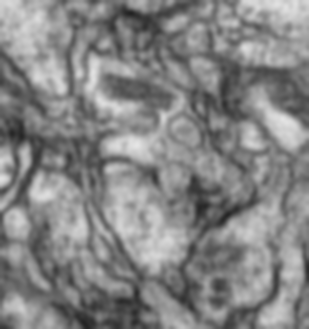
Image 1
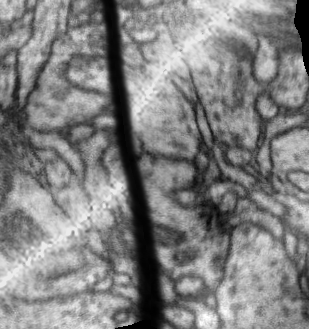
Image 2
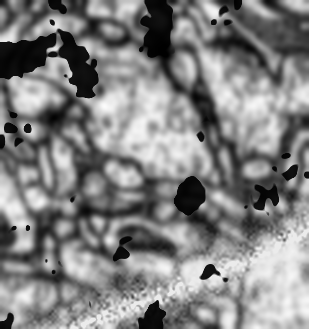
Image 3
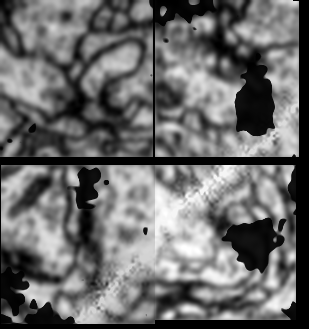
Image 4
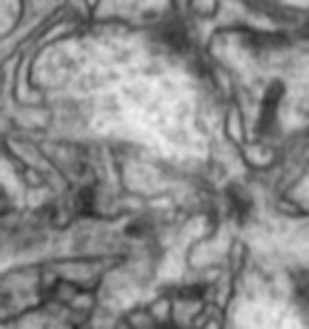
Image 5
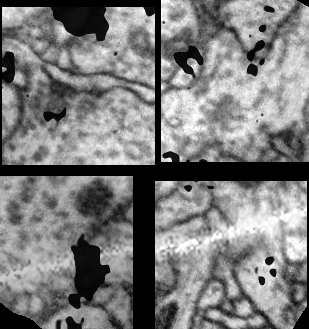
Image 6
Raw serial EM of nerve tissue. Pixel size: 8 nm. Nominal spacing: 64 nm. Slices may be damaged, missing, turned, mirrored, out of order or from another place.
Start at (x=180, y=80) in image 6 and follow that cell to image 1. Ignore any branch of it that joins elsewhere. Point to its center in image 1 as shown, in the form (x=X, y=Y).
(x=54, y=157)

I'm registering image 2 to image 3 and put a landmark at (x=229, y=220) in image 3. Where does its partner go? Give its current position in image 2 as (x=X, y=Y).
(x=226, y=201)

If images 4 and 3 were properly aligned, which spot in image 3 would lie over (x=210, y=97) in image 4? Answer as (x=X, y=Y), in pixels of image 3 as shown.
(x=82, y=250)

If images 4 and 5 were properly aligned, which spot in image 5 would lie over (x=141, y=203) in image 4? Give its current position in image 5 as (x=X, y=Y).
(x=167, y=121)

